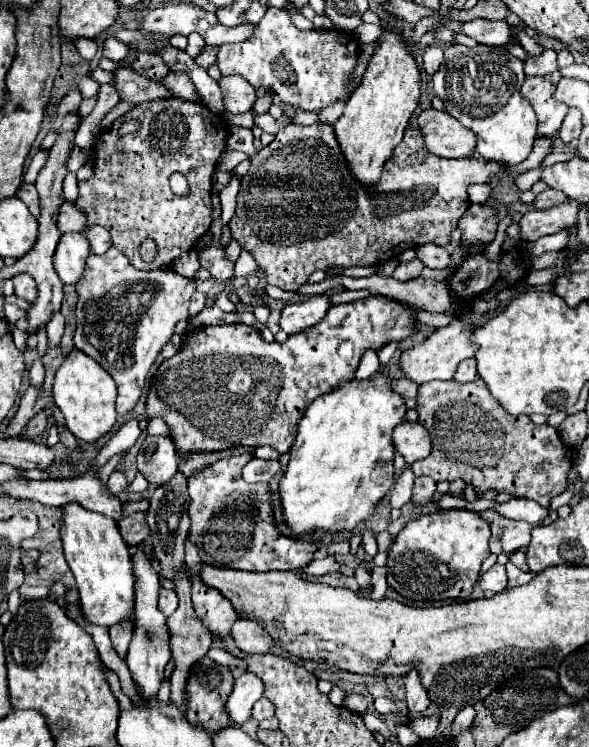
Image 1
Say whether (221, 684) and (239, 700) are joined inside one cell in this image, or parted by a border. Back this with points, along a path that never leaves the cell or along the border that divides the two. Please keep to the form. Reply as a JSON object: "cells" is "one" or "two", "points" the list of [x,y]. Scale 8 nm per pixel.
{"cells":"two","points":[[233,724],[231,717],[228,715],[226,709],[226,703],[228,697],[231,695],[232,689],[234,688],[234,680]]}

